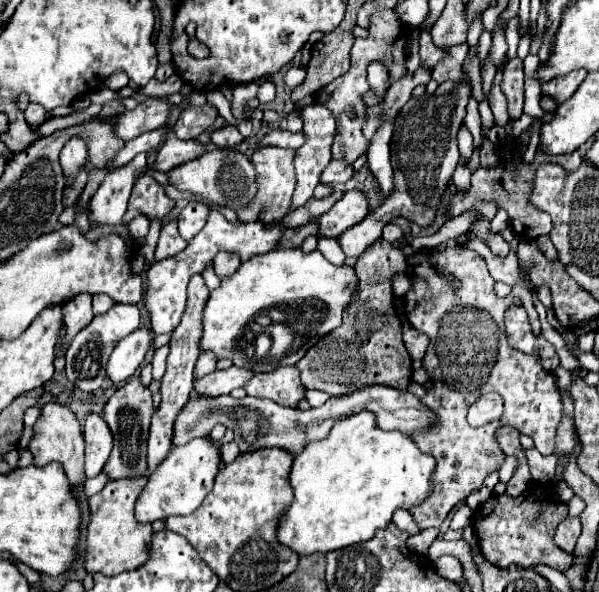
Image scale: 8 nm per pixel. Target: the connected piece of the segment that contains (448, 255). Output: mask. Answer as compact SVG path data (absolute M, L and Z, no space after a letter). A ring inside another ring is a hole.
M464 246L438 248L436 252L420 252L410 258L408 276L412 280L412 290L404 298L406 318L418 332L424 332L430 338L424 368L432 374L432 388L422 398L422 404L432 408L438 418L434 428L408 434L422 452L436 458L432 476L434 492L422 500L422 504L410 508L420 530L426 530L432 526L438 528L458 502L482 488L486 474L504 464L506 456L494 440L498 424L510 424L530 436L540 454L554 454L562 460L570 456L570 452L556 450L556 434L562 418L556 380L544 372L538 354L528 356L510 348L504 332L504 312L514 302L514 296L498 298L494 294L494 278L488 272L486 260ZM444 272L460 280L462 286L458 290L450 288ZM486 392L498 392L504 398L504 414L484 428L472 428L466 420L468 408Z

